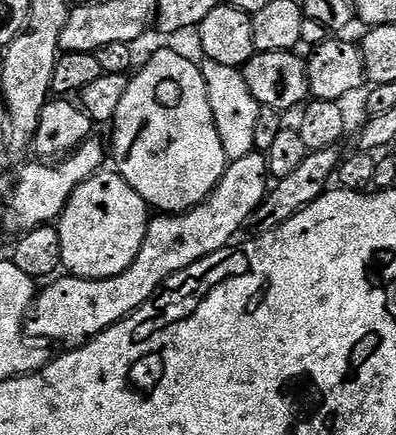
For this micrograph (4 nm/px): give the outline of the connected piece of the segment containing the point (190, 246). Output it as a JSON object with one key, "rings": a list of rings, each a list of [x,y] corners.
{"rings":[[[254,152],[229,162],[219,184],[199,205],[182,214],[162,213],[150,217],[141,255],[119,276],[95,279],[64,276],[50,281],[46,285],[50,286],[38,293],[29,308],[26,335],[49,344],[66,342],[69,348],[90,342],[116,322],[131,317],[144,302],[151,301],[172,274],[178,274],[230,245],[233,237],[250,225],[253,214],[261,207],[261,201],[270,189],[269,159],[264,153]]]}

